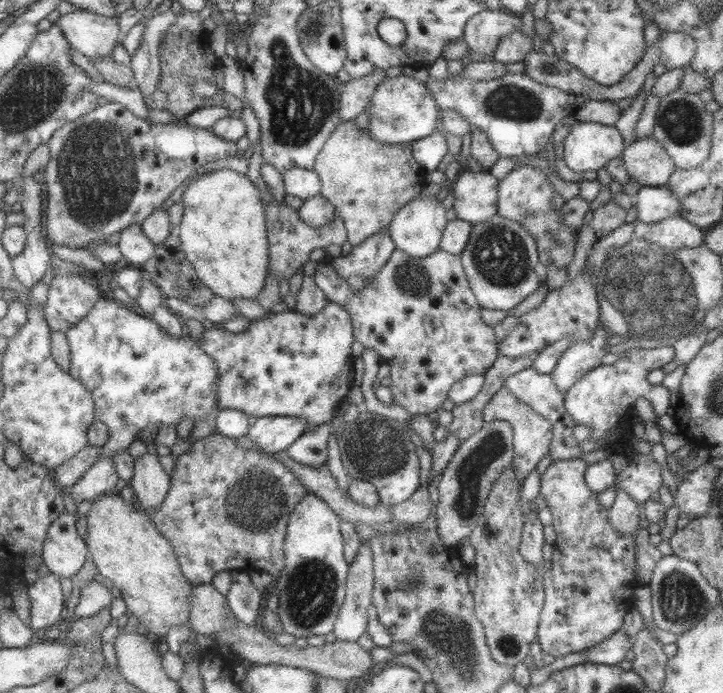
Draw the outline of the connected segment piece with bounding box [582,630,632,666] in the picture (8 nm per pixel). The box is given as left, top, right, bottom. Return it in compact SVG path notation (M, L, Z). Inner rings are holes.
M620 630L603 640L599 645L593 646L583 651L585 661L605 664L608 666L618 665L625 660L625 654L632 648L632 639Z

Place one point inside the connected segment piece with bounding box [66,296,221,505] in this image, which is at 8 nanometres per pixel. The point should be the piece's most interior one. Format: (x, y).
(140, 375)

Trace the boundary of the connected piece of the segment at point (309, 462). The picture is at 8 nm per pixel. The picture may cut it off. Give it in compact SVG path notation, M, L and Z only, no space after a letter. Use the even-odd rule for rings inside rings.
M333 421L322 424L314 431L306 431L286 451L297 462L307 466L321 466L328 462L329 443L332 437Z

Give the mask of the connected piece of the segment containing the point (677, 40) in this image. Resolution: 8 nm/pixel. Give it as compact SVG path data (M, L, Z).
M660 31L660 64L666 70L688 65L696 51L696 42L682 32Z

